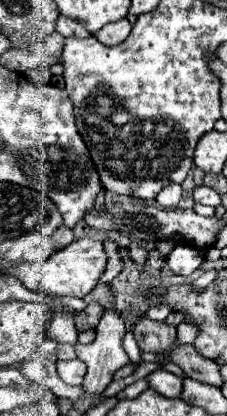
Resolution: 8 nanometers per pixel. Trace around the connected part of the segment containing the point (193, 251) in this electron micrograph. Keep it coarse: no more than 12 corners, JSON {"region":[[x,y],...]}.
{"region":[[178,244],[168,256],[170,270],[192,274],[204,262],[198,248]]}

